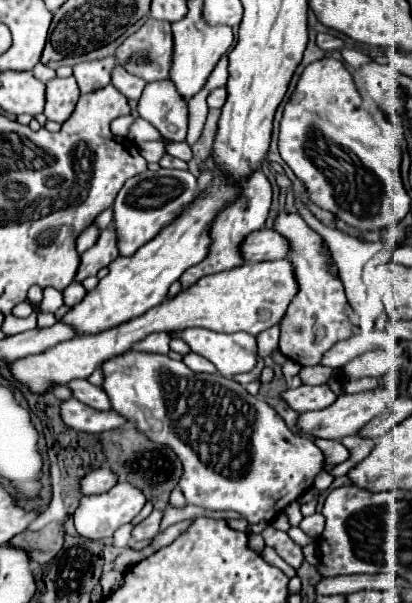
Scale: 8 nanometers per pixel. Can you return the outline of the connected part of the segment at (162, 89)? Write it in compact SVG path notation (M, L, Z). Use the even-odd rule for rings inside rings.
M170 80L150 82L138 102L138 112L168 140L182 142L186 138L188 106Z

